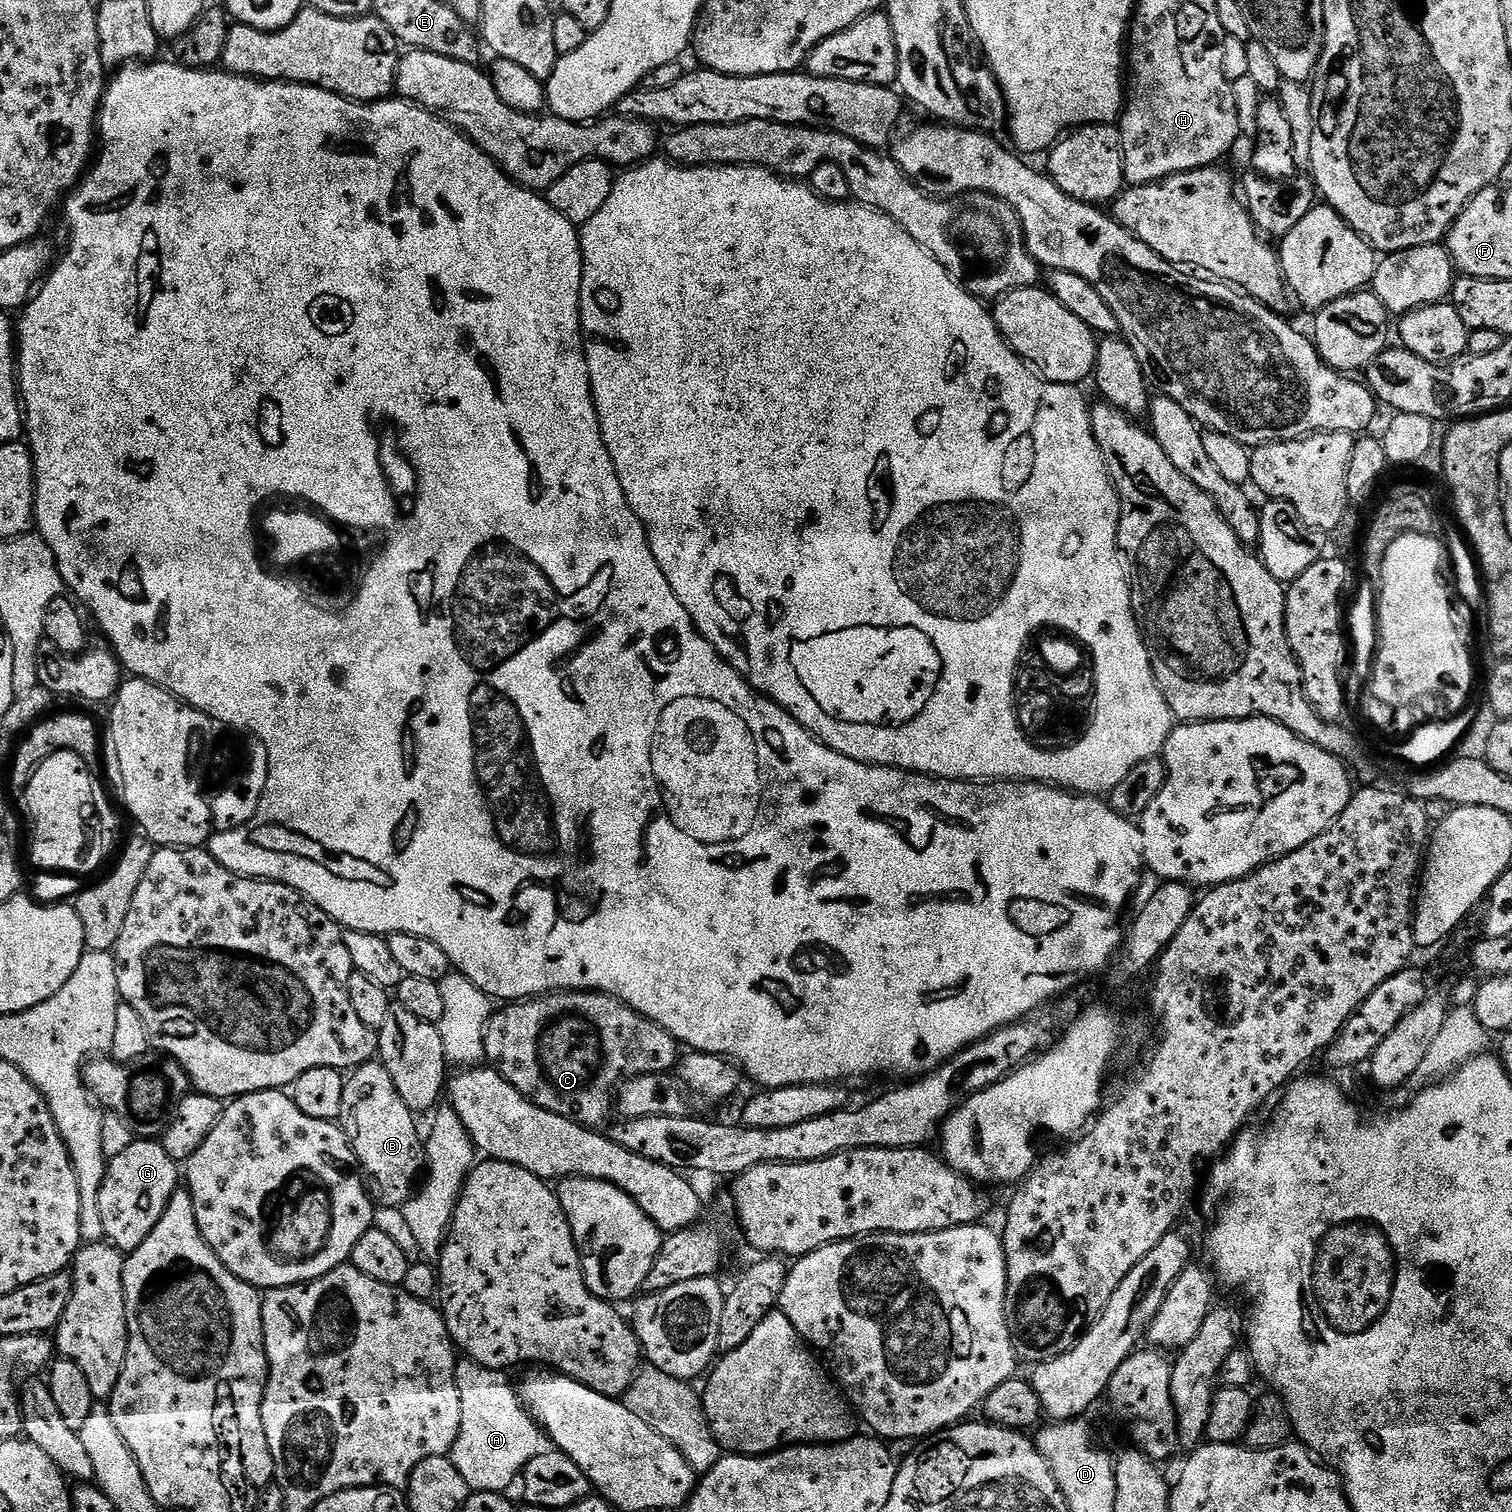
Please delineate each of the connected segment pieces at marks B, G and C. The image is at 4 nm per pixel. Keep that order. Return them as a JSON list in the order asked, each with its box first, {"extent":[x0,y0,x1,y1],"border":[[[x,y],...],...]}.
[{"extent":[342,1062,422,1209],"border":[[[379,1062],[362,1064],[345,1079],[342,1102],[347,1115],[352,1115],[352,1120],[356,1123],[356,1133],[353,1131],[350,1139],[359,1167],[367,1173],[370,1180],[372,1175],[373,1182],[380,1187],[374,1192],[379,1207],[403,1209],[406,1201],[411,1200],[414,1195],[414,1189],[417,1187],[416,1175],[419,1172],[421,1175],[422,1172],[422,1132],[420,1136],[419,1130],[416,1129],[417,1117],[406,1106],[406,1102],[402,1102],[402,1094],[398,1094],[394,1078],[390,1078],[386,1066]]]},{"extent":[98,1138,182,1254],"border":[[[152,1138],[133,1139],[122,1154],[111,1157],[104,1170],[102,1190],[98,1194],[98,1211],[102,1213],[104,1240],[127,1254],[138,1250],[158,1226],[170,1198],[178,1190],[182,1172],[177,1161],[166,1154],[163,1143]]]},{"extent":[484,990,678,1129],"border":[[[561,990],[519,1002],[512,1002],[501,1008],[504,1008],[501,1012],[500,1009],[493,1011],[492,1017],[488,1020],[488,1029],[484,1035],[484,1054],[487,1063],[494,1066],[496,1071],[501,1072],[527,1100],[534,1102],[542,1110],[562,1114],[562,1118],[570,1118],[574,1122],[583,1124],[585,1128],[599,1129],[601,1127],[600,1123],[611,1112],[614,1112],[614,1101],[618,1095],[618,1089],[625,1080],[633,1080],[636,1076],[645,1076],[651,1072],[671,1073],[678,1064],[678,1055],[676,1056],[678,1041],[669,1032],[662,1030],[662,1026],[658,1026],[652,1020],[638,1014],[629,1004],[623,1004],[619,996],[607,996],[604,992]]]}]

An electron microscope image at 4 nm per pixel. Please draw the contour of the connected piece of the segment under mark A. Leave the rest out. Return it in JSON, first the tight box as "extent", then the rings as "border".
{"extent":[450,1358,554,1493],"border":[[[467,1358],[456,1365],[456,1381],[462,1398],[462,1426],[450,1458],[472,1492],[507,1493],[507,1488],[521,1479],[524,1468],[534,1457],[554,1448],[543,1428],[524,1407],[517,1385],[512,1385],[508,1376],[507,1371],[487,1368]]]}

